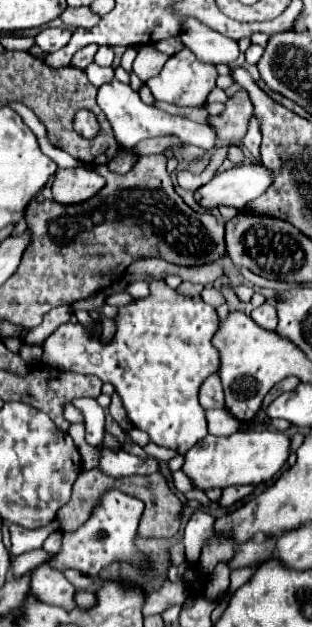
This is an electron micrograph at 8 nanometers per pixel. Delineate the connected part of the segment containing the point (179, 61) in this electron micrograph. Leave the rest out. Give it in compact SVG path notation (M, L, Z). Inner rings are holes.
M181 49L179 53L167 59L159 75L147 81L147 87L151 89L157 101L167 101L173 105L183 105L183 107L195 107L195 105L205 105L209 91L215 87L215 79L217 79L217 69L213 65L201 63L197 61L197 57L193 57L189 49Z

